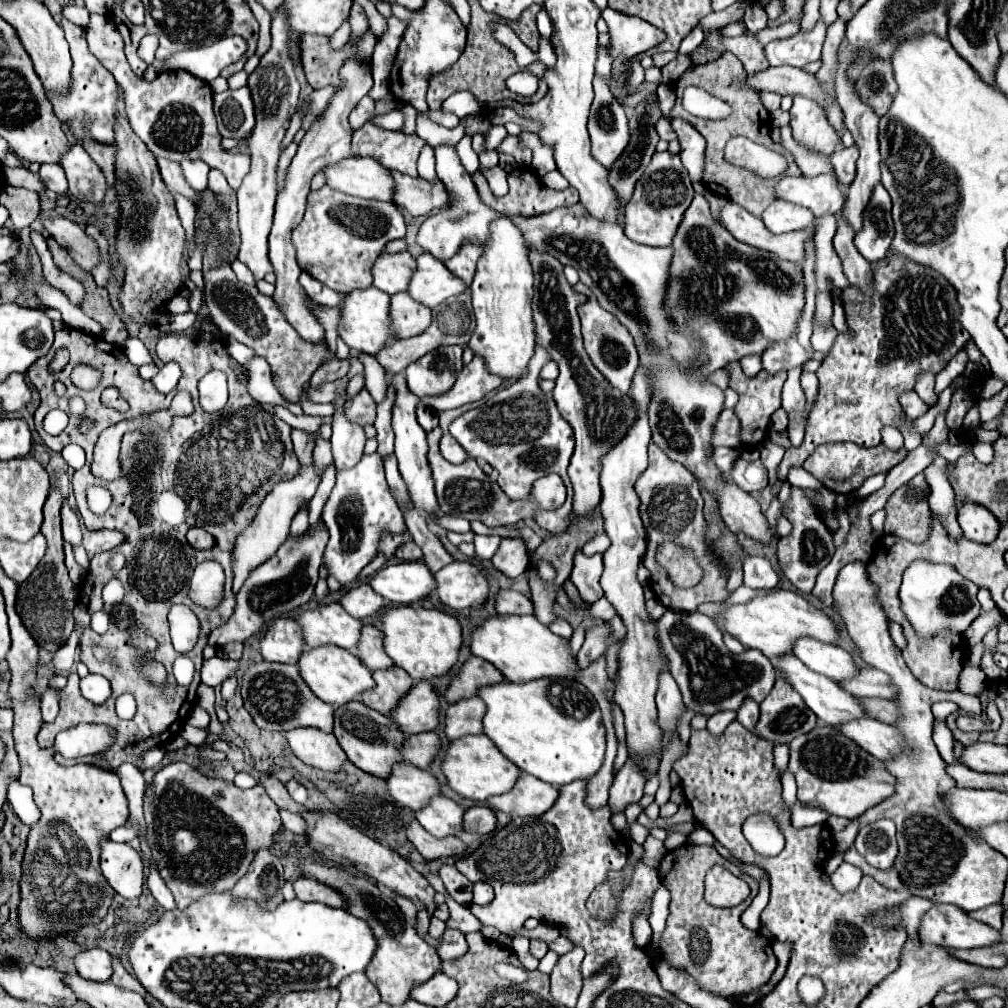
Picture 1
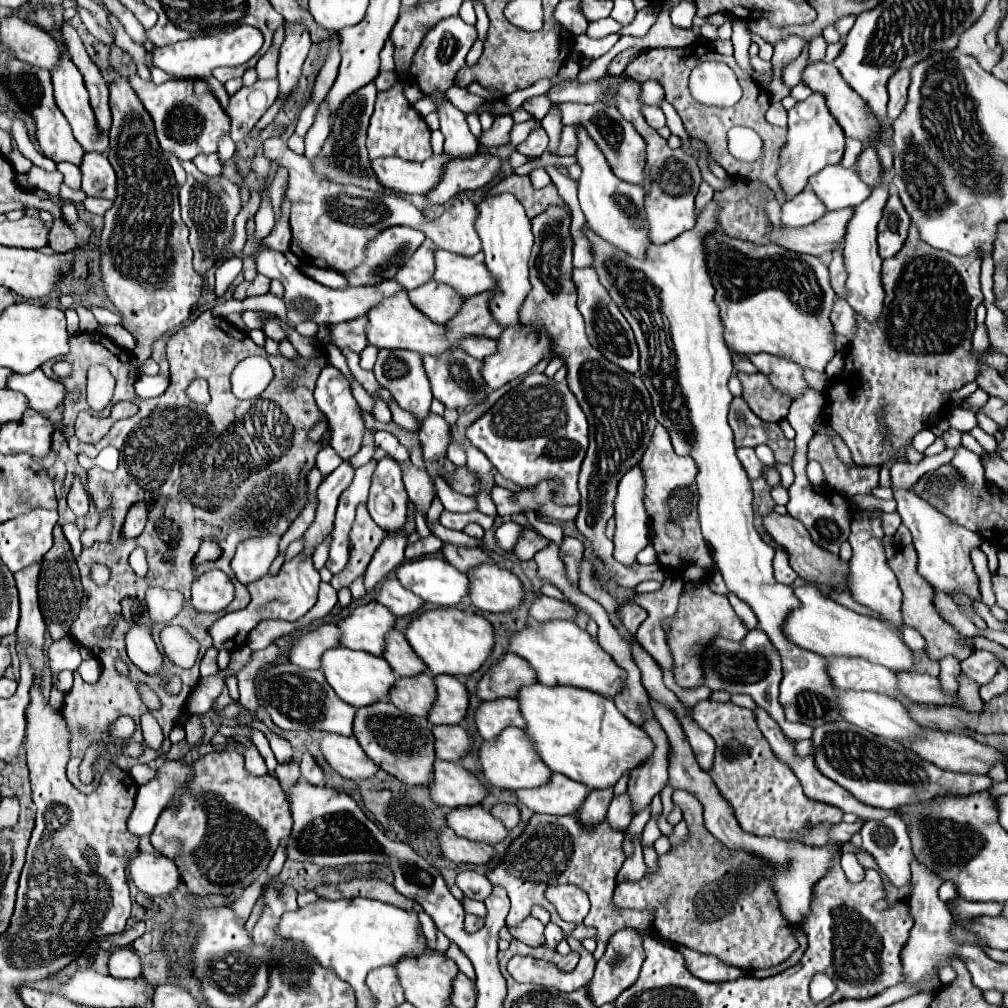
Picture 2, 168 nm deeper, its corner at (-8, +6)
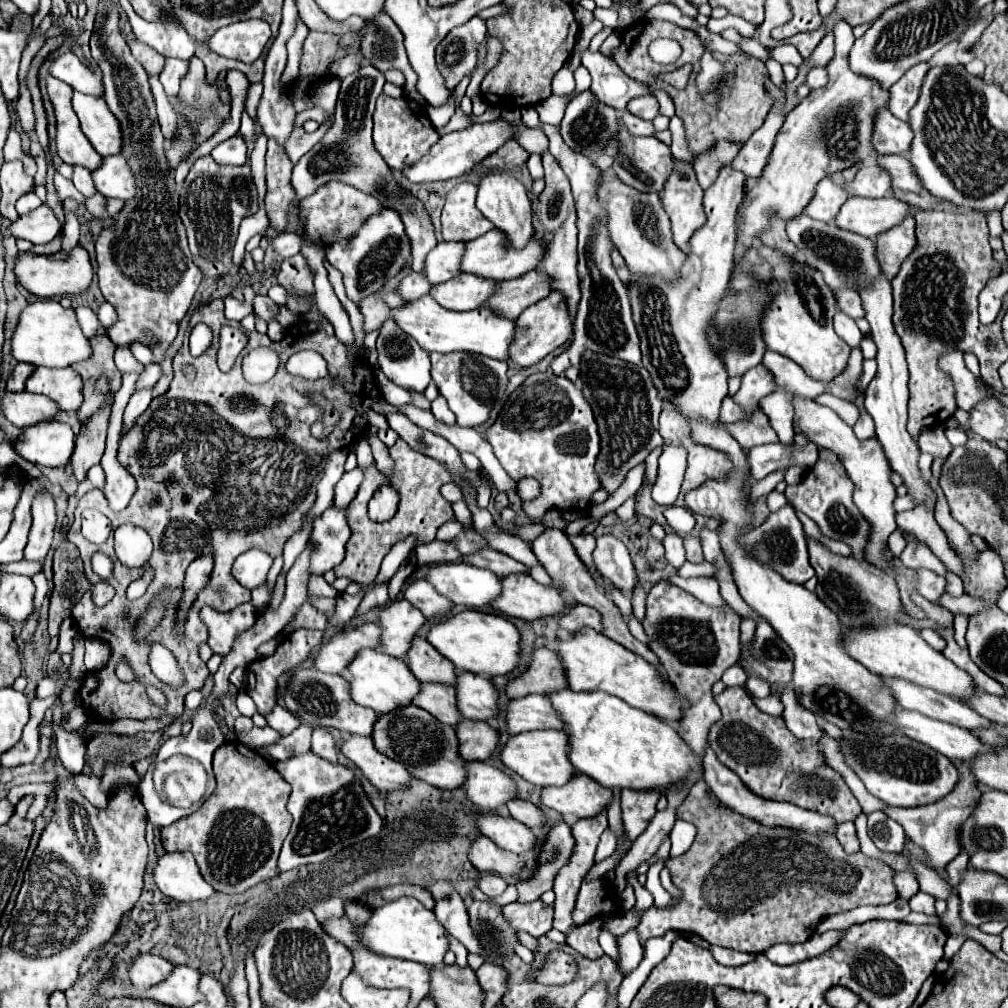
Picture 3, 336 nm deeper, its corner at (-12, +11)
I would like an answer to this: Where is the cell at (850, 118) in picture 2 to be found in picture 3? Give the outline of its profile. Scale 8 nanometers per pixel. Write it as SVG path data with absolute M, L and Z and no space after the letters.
M889 109L879 111L873 129L873 147L881 155L909 155L913 131L911 127L897 119Z

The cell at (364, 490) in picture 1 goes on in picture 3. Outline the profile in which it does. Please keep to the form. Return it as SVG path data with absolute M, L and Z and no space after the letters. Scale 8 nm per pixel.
M329 507L325 513L315 517L313 529L311 529L311 535L309 535L309 543L313 547L313 553L311 553L311 575L325 575L327 571L331 571L333 567L337 567L343 561L345 543L347 543L349 535L351 535L351 529L347 525L345 511Z

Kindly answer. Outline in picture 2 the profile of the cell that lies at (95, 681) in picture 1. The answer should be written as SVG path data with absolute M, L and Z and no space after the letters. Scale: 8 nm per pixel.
M91 658L91 660L85 660L81 662L81 666L77 668L81 678L87 682L87 684L97 684L99 676L101 676L101 664L97 658Z

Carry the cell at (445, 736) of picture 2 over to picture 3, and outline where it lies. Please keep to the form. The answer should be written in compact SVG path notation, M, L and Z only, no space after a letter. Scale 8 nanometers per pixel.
M461 719L455 731L459 737L459 753L465 761L489 761L499 743L499 731L485 721Z

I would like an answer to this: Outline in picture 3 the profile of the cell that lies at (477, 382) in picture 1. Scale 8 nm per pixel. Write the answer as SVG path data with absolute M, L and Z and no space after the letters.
M551 291L549 297L541 299L535 305L529 305L517 319L517 337L511 345L511 361L509 367L529 367L539 363L547 353L561 347L573 337L573 319L567 311L567 303L563 303L563 295L559 291Z

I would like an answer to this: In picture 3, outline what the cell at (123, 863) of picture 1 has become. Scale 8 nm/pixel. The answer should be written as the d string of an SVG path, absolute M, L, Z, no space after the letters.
M167 853L155 867L157 887L175 901L205 901L217 891L203 879L191 853Z

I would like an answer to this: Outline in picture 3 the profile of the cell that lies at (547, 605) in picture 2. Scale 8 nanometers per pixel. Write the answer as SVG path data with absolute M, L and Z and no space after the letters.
M575 605L573 609L569 609L569 613L565 613L559 621L559 625L567 631L567 633L577 633L581 631L583 627L591 627L595 629L597 633L603 631L603 623L601 623L601 617L599 617L599 611L595 611L593 607L587 607L587 605Z

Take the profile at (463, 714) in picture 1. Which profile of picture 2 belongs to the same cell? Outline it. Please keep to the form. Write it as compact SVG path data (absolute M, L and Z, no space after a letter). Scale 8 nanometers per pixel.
M497 698L483 702L475 710L475 726L481 738L491 740L507 726L523 728L525 724L519 714L519 704L515 698Z

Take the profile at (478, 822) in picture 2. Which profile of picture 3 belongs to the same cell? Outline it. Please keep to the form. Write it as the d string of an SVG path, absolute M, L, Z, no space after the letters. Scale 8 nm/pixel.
M491 813L479 817L479 829L485 837L493 839L499 847L513 851L517 855L527 853L537 843L535 833L527 825L515 819L505 819L505 817L491 815Z

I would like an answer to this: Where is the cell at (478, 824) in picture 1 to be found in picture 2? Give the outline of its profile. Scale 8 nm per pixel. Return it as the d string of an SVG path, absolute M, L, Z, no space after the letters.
M497 804L491 808L491 814L501 820L507 830L513 830L519 824L519 810L515 804Z

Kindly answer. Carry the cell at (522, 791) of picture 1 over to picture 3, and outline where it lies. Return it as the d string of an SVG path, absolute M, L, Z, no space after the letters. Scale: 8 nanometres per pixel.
M577 773L563 787L545 787L541 801L545 807L559 811L563 817L595 817L613 801L613 791L595 783L589 775Z

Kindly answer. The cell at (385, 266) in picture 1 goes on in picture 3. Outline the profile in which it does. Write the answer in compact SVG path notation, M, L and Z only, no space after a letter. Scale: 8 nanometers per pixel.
M437 243L437 247L427 255L425 263L425 277L437 285L447 279L453 279L455 275L461 275L459 271L459 259L463 257L465 243Z

